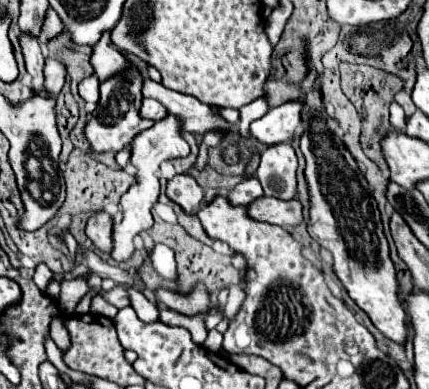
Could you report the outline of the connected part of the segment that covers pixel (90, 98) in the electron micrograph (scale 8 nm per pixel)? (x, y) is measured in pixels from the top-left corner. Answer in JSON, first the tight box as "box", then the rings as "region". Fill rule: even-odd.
{"box":[78,74,100,106],"region":[[[94,74],[88,76],[88,78],[78,86],[78,92],[80,92],[82,100],[84,100],[88,106],[94,106],[94,104],[98,102],[98,98],[100,98],[98,86],[100,86],[100,82],[98,82],[98,78],[96,78]]]}

